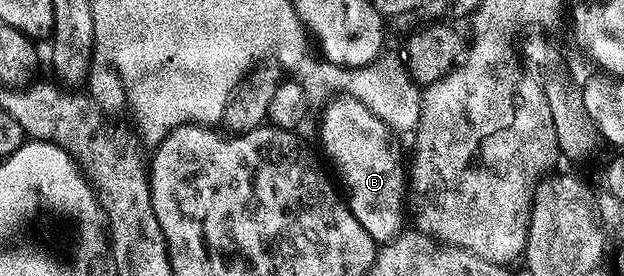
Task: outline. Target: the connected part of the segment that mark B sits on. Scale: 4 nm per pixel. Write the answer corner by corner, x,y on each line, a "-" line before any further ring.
334,97
322,115
322,151
330,158
332,166
342,178
341,186
346,186
344,198
350,205
350,212
364,225
375,244
393,243
403,234
408,223
408,167
402,163
402,155
394,148
395,136
386,123
372,113
372,109
359,99
351,97

